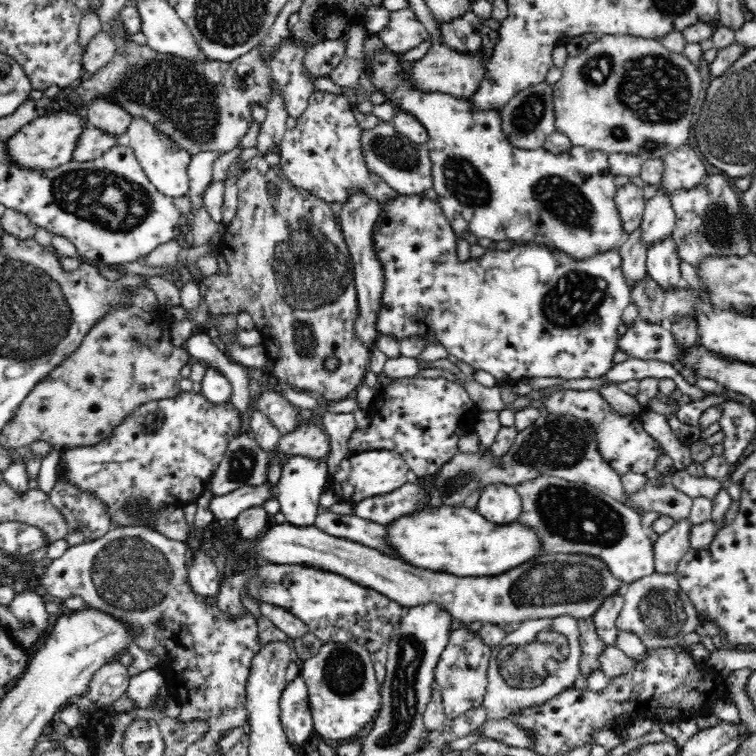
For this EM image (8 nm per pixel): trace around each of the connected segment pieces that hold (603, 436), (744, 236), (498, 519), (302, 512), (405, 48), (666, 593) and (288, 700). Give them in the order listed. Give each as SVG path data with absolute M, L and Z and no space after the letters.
M596 389L552 390L550 394L546 394L546 400L542 402L542 406L546 407L550 413L572 415L577 419L590 421L592 430L596 431L600 455L616 469L616 473L620 476L627 472L645 474L654 467L656 459L664 453L660 443L644 431L639 415L620 415L608 405Z
M710 174L698 186L690 190L678 189L670 193L670 203L674 207L675 226L671 238L676 242L678 256L693 267L698 266L706 256L746 256L750 253L747 218L740 202L740 192L733 184L734 178L723 174Z
M488 484L481 491L475 510L490 522L506 524L517 520L521 508L521 496L514 486Z
M292 455L283 457L281 465L281 476L276 486L277 499L280 508L288 523L296 526L306 526L316 524L319 514L320 494L323 492L327 482L328 465L325 458L312 459L304 455Z
M410 7L390 11L389 22L378 35L388 49L400 55L416 48L430 36Z
M650 574L628 583L623 594L625 604L615 625L620 631L635 633L648 650L684 645L684 636L696 632L700 615L690 598L679 588L675 574Z
M299 673L280 699L281 724L291 744L304 743L315 733L305 680Z

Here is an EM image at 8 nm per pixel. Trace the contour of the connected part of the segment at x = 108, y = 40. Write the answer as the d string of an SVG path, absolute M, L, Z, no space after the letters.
M100 31L86 46L82 54L82 68L88 77L108 64L116 52L118 43L108 31Z

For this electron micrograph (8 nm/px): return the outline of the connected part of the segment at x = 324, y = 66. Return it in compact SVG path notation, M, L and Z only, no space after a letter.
M320 38L319 43L312 45L304 55L305 73L310 76L328 77L344 58L346 52L344 39Z

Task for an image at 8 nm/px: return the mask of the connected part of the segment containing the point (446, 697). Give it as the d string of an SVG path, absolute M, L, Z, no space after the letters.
M457 626L450 634L447 648L436 666L434 676L441 692L445 715L452 721L469 710L483 706L491 657L491 647L482 641L479 632L473 632L468 626Z

